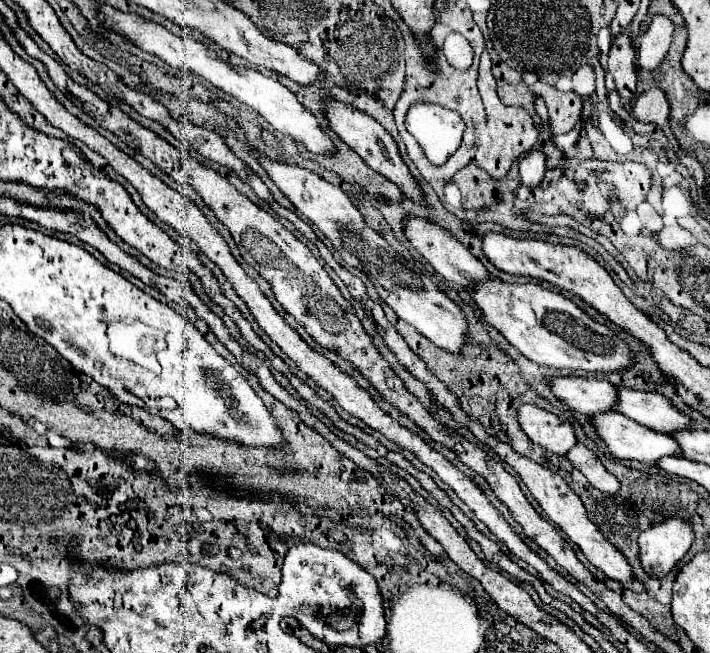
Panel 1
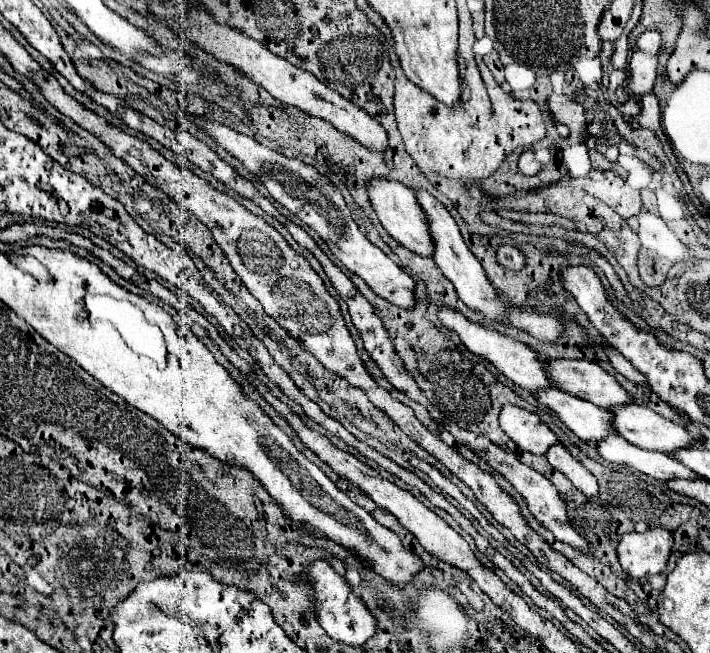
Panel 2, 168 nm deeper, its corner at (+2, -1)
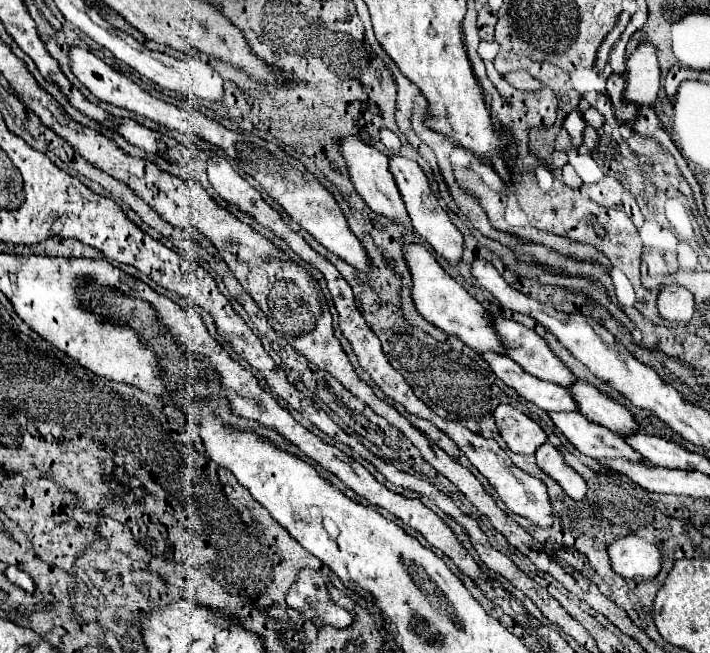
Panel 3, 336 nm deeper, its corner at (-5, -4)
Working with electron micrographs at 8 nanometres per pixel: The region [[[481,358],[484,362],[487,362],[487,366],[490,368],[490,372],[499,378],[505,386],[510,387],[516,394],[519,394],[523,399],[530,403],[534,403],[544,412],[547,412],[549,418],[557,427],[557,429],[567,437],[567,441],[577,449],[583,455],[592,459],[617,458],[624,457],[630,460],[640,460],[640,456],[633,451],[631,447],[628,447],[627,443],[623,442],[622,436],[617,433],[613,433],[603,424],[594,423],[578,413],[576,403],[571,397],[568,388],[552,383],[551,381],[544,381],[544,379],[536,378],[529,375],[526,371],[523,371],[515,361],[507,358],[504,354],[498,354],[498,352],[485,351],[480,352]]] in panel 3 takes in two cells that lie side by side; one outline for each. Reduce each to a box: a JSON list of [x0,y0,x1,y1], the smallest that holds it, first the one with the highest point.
[[480,351,578,411],[547,411,640,460]]

